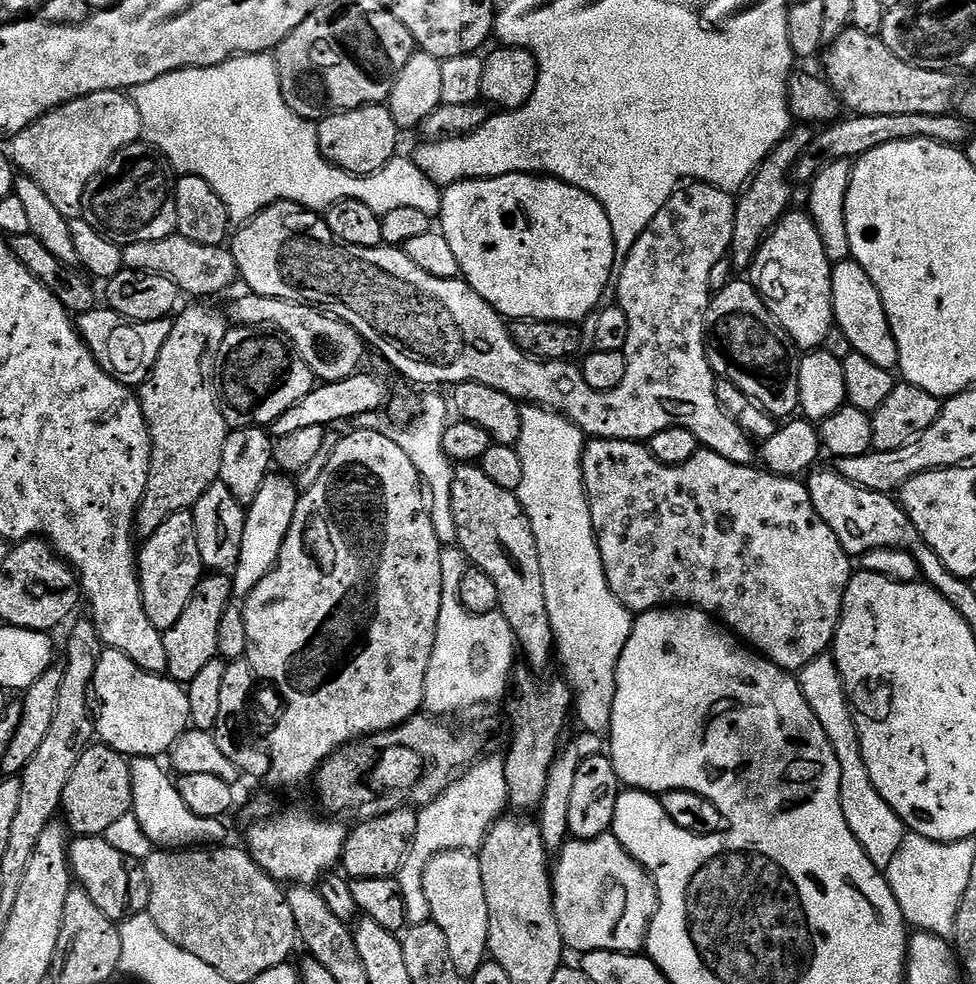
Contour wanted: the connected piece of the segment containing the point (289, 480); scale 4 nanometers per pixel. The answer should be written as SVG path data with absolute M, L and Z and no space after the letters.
M273 470L262 482L262 490L258 490L258 498L247 505L242 530L242 550L238 554L238 566L231 573L233 593L237 597L246 598L266 574L278 562L282 542L286 542L286 534L290 530L290 522L294 522L294 510L298 506L302 493L297 488L297 481L291 475L281 474Z

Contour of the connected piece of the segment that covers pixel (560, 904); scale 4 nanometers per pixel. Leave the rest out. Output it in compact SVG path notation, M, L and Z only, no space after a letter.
M611 834L593 840L569 839L560 849L558 859L552 872L552 901L565 945L576 954L594 950L639 953L648 943L648 931L660 905L655 879Z

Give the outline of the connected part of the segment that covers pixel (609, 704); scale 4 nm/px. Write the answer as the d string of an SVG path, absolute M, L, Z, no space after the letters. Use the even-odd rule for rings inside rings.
M539 406L521 407L522 434L514 445L522 458L522 486L516 497L520 499L526 518L534 530L534 542L538 542L538 558L542 562L542 586L546 590L546 614L550 614L550 626L556 636L555 651L558 664L564 667L563 675L574 693L574 716L588 732L602 738L608 736L614 714L616 693L616 667L622 658L622 650L630 638L633 613L610 590L598 550L598 542L592 525L590 502L584 489L582 458L586 437L577 424L567 416L559 416Z

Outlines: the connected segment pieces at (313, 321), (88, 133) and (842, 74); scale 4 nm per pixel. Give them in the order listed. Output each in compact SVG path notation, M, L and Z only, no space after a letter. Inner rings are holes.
M243 294L226 308L226 315L233 325L263 329L263 324L273 324L279 335L310 366L317 381L329 384L356 375L361 371L366 345L363 338L345 320L313 308L311 304L299 304L282 298L266 298Z
M91 92L77 100L66 102L62 107L39 116L26 130L11 137L10 159L23 175L29 176L54 202L55 208L69 218L76 218L84 211L84 191L88 183L126 146L137 143L143 137L142 114L134 106L131 95L119 92Z
M851 26L833 44L827 45L823 60L822 72L828 85L836 91L843 107L849 113L857 116L866 114L938 114L946 116L953 111L954 101L958 96L958 87L956 88L955 82L952 81L955 80L953 73L922 70L918 66L910 66L902 62L898 54L890 54L890 46L882 43L879 36L862 34L862 30Z

